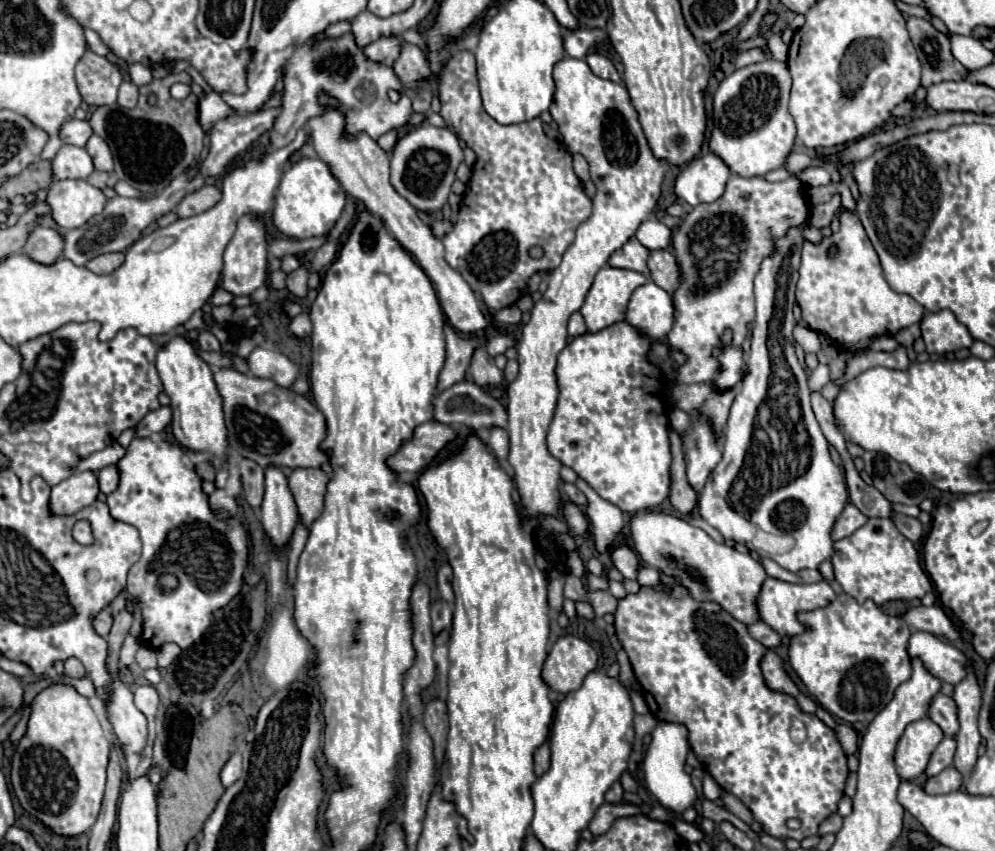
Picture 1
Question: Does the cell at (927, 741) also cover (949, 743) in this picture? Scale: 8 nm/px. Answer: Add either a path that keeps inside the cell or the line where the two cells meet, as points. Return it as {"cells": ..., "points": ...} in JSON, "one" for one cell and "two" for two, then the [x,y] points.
{"cells":"two","points":[[924,776],[928,762],[930,761],[930,758],[932,757],[934,750],[938,747],[938,744],[940,744],[940,742],[945,738],[945,736]]}

